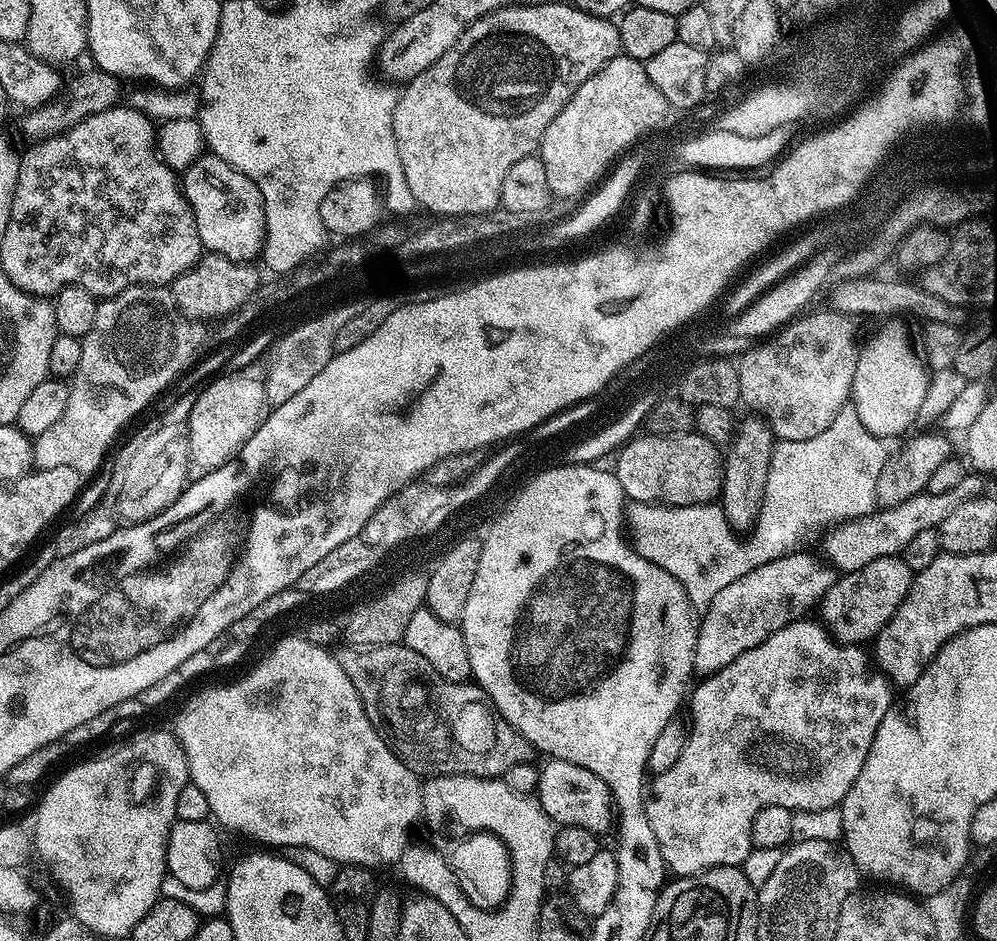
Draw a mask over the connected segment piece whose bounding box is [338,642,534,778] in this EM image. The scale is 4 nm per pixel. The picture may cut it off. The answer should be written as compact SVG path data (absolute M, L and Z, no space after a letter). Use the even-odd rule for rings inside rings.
M402 642L360 651L344 646L338 659L350 682L354 682L354 690L358 690L366 718L370 718L377 734L387 740L388 749L417 778L442 775L500 778L510 766L527 764L533 759L532 743L515 732L491 703L480 704L479 684L455 684L442 678L422 654L414 654Z

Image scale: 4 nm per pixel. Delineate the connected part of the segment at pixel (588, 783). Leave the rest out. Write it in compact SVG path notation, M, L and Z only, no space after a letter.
M549 759L547 763L540 768L538 803L541 810L557 825L582 826L591 832L603 833L603 828L610 824L608 785L602 778L590 774L590 770L574 766L574 762Z

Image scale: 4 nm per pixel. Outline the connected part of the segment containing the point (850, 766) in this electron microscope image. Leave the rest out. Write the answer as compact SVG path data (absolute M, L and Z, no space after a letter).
M805 618L805 619L803 619L803 620L794 620L794 621L792 621L792 623L790 623L790 624L788 624L788 625L786 625L786 627L784 627L784 628L783 628L783 629L782 629L782 630L778 630L778 631L777 631L777 632L775 632L775 633L774 633L774 634L770 634L770 638L766 638L766 642L762 642L762 643L761 643L761 644L759 644L759 645L758 645L758 646L754 646L754 647L753 647L753 648L751 648L751 649L750 649L750 650L746 650L746 654L742 654L742 655L741 655L741 656L739 656L739 657L738 657L738 658L734 658L734 662L730 662L730 666L722 666L722 670L718 670L718 671L717 671L717 672L714 672L714 673L711 673L711 674L708 674L708 675L705 675L705 676L704 676L704 677L703 677L703 679L701 679L701 680L704 680L704 681L702 681L702 682L701 682L701 684L700 684L700 685L698 685L698 684L699 684L699 683L697 683L697 684L696 684L696 685L695 685L695 687L693 687L693 688L692 688L692 689L691 689L691 692L690 692L690 704L691 704L691 700L692 700L692 725L691 725L691 724L690 724L690 723L689 723L689 724L688 724L688 725L687 725L687 728L686 728L686 735L685 735L685 738L684 738L684 745L683 745L683 746L682 746L682 754L678 754L678 762L674 762L674 766L670 766L670 770L666 770L666 771L665 771L665 772L661 772L661 773L659 773L659 775L657 775L657 776L656 776L656 777L655 777L655 779L653 779L653 780L656 780L656 781L654 781L654 782L653 782L653 784L652 784L652 796L651 796L651 792L650 792L650 795L649 795L649 796L648 796L648 797L647 797L647 804L646 804L646 806L645 806L645 810L646 810L646 814L647 814L647 815L648 815L648 816L649 816L649 822L650 822L650 827L651 827L651 829L652 829L652 830L654 830L654 837L655 837L655 838L656 838L656 839L657 839L657 840L658 840L658 842L659 842L659 843L660 843L660 848L661 848L661 854L662 854L662 858L663 858L663 859L664 859L664 865L665 865L665 867L666 867L666 868L667 868L667 871L668 871L668 872L669 872L669 873L671 873L671 875L672 875L672 876L673 876L673 877L676 877L676 878L679 878L679 877L682 877L682 876L696 876L696 875L697 875L697 874L698 874L698 873L700 873L700 872L704 872L704 871L705 871L705 870L706 870L706 869L708 869L708 868L734 868L734 867L737 867L737 866L740 866L740 865L743 865L743 862L744 862L744 860L745 860L745 858L747 858L747 856L749 856L749 855L750 855L750 853L752 853L752 850L753 850L753 847L752 847L752 827L753 827L753 826L754 826L754 814L758 814L758 810L762 810L762 809L763 809L763 808L765 808L765 807L766 807L766 806L786 806L786 807L787 807L787 808L791 808L791 809L792 809L792 811L793 811L793 813L798 813L798 812L810 812L810 811L812 811L812 810L826 810L826 809L827 809L827 808L835 808L835 807L837 807L837 806L839 806L839 805L841 805L841 804L843 804L843 803L844 803L844 799L845 799L845 798L846 798L846 794L847 794L847 793L848 793L848 791L849 791L849 790L850 790L850 786L854 786L854 782L855 782L855 781L856 781L856 779L857 779L857 778L858 778L858 774L862 774L862 766L863 766L863 765L864 765L864 763L865 763L865 762L866 762L866 758L867 758L867 757L868 757L868 755L869 755L869 754L870 754L870 746L871 746L871 745L872 745L872 743L873 743L873 742L874 742L874 734L878 734L878 726L879 726L879 725L880 725L880 723L881 723L881 722L882 722L882 718L886 718L886 714L887 714L887 713L888 713L888 712L889 712L889 711L890 711L890 710L891 710L891 708L892 708L892 705L893 705L893 703L894 703L894 697L892 697L892 690L894 690L894 688L893 688L893 685L892 685L892 684L891 684L891 683L890 683L890 680L889 680L889 678L888 678L888 676L886 676L886 675L885 675L885 674L884 674L884 672L882 672L882 671L881 671L881 670L880 670L880 668L879 668L879 667L876 667L876 666L873 666L873 668L868 668L868 658L869 658L869 662L870 662L870 656L869 656L869 653L868 653L868 656L867 656L867 654L866 654L866 653L864 653L864 652L863 652L863 651L864 651L864 650L865 650L865 649L864 649L864 648L863 648L863 647L861 647L861 645L859 645L859 644L842 644L842 643L840 643L840 641L839 641L839 640L837 640L837 639L836 639L836 637L835 637L835 636L833 636L833 635L832 635L832 633L831 633L831 632L829 632L829 631L828 631L828 629L827 629L827 628L825 628L825 627L824 627L824 625L823 625L823 623L820 623L820 622L817 622L817 621L816 621L816 624L815 624L815 622L814 622L814 621L812 621L812 618Z

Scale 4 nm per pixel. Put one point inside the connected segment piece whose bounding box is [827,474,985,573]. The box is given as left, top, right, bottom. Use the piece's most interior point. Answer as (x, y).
(886, 532)

